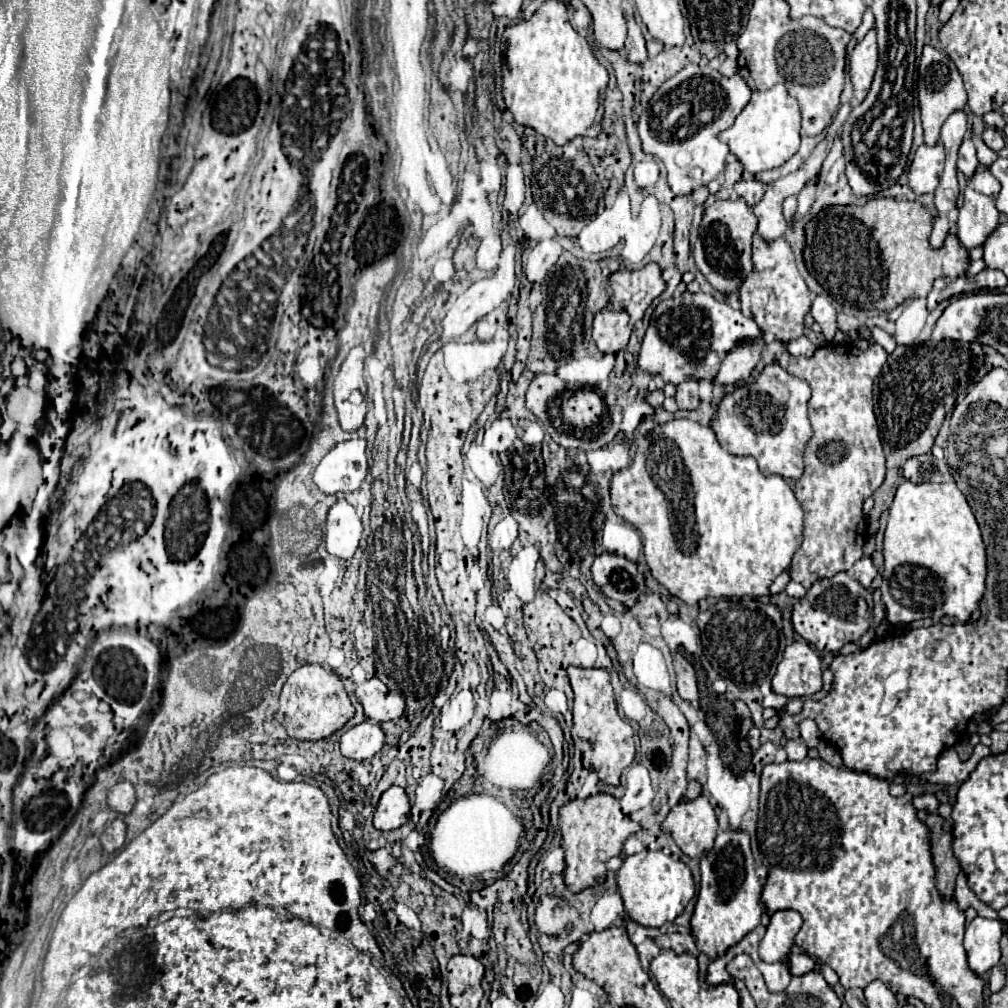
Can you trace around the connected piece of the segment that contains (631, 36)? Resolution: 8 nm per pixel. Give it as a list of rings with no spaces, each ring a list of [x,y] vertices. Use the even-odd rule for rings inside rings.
[[[626,14],[626,22],[628,22],[628,38],[626,38],[626,48],[624,48],[626,58],[630,62],[642,64],[642,62],[646,62],[646,46],[644,46],[642,30],[636,24],[636,20],[634,20],[632,14]]]

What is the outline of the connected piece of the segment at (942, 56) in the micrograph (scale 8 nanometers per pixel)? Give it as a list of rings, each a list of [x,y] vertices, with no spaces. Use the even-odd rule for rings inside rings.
[[[924,46],[924,54],[918,64],[918,100],[924,126],[924,142],[928,146],[934,146],[940,138],[940,126],[944,124],[946,116],[966,106],[966,90],[962,86],[962,76],[956,70],[956,64],[948,58],[946,52],[934,50],[932,46]]]

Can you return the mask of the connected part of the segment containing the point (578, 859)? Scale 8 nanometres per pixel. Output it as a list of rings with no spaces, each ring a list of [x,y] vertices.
[[[594,794],[590,798],[568,800],[560,808],[560,830],[562,830],[562,848],[566,852],[566,870],[564,882],[570,892],[580,892],[588,886],[606,880],[606,860],[620,856],[622,844],[628,836],[636,834],[642,826],[622,814],[620,804],[610,794]]]

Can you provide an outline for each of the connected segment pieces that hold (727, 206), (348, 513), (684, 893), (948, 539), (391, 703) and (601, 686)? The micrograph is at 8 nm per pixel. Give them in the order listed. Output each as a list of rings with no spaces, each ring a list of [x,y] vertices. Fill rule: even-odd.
[[[716,200],[704,210],[700,222],[700,234],[694,246],[694,260],[704,278],[722,294],[736,292],[738,284],[752,270],[752,234],[756,232],[756,216],[752,208],[742,200]]]
[[[342,496],[330,508],[326,520],[326,550],[340,558],[350,560],[358,548],[362,536],[362,522],[354,510]]]
[[[642,850],[640,854],[624,858],[616,880],[628,916],[648,928],[660,928],[662,924],[675,920],[676,916],[684,912],[696,892],[690,868],[682,860],[674,860],[672,856],[666,856],[660,850]]]
[[[904,480],[890,506],[888,526],[884,534],[884,572],[882,572],[882,598],[888,608],[888,624],[910,624],[920,618],[952,616],[968,622],[972,612],[980,608],[986,580],[986,548],[980,536],[978,522],[968,506],[966,496],[952,482],[944,484],[912,484]]]
[[[378,678],[360,684],[354,694],[364,708],[366,718],[372,722],[396,720],[404,712],[404,698],[396,692],[390,692]]]
[[[568,668],[568,678],[574,690],[574,726],[572,740],[582,752],[584,768],[596,770],[598,778],[606,784],[618,786],[620,774],[634,760],[634,730],[628,720],[616,712],[614,692],[608,670],[602,668]]]

